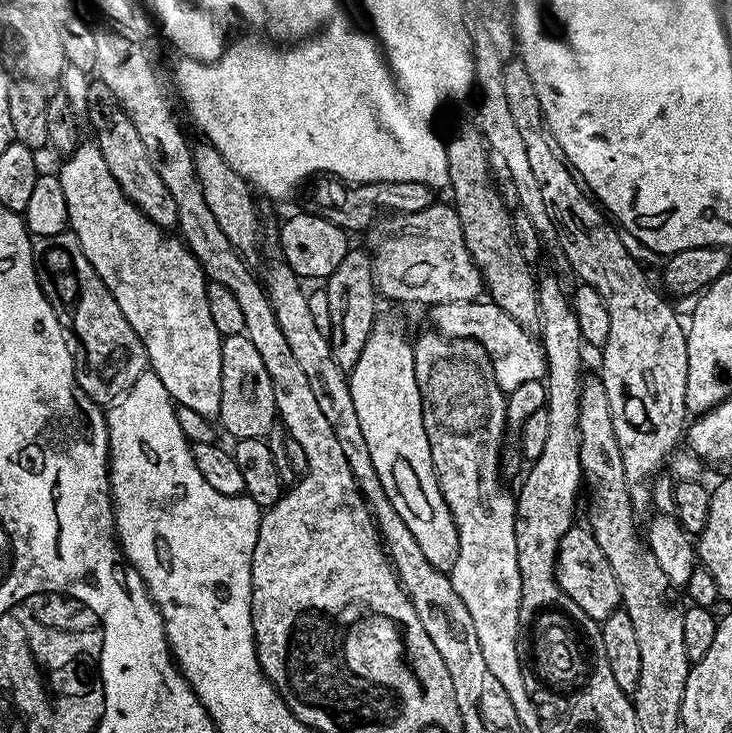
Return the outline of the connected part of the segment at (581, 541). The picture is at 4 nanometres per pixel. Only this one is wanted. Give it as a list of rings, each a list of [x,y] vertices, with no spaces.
[[[573,526],[560,541],[560,551],[556,558],[556,580],[566,595],[594,620],[603,622],[621,607],[618,578],[614,578],[614,570],[610,562],[606,562],[602,546],[598,546],[587,527]]]

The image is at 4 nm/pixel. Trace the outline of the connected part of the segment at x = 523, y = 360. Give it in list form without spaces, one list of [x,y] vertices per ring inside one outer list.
[[[480,300],[437,304],[431,312],[431,327],[441,336],[447,336],[449,340],[473,340],[484,347],[484,353],[492,363],[496,384],[504,393],[518,390],[522,382],[545,379],[547,362],[541,341],[535,335],[532,337],[533,333],[529,329],[514,322],[514,318],[510,318],[510,314],[496,304]]]

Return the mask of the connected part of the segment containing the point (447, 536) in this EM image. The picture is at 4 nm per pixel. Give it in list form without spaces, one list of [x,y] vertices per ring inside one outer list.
[[[394,317],[377,319],[362,350],[362,358],[358,358],[348,376],[348,385],[354,398],[354,410],[358,410],[358,423],[366,437],[366,446],[370,446],[370,459],[374,462],[374,470],[378,470],[378,478],[382,478],[382,486],[386,486],[386,498],[390,498],[394,510],[398,510],[402,522],[410,526],[410,534],[414,534],[422,554],[426,554],[430,561],[430,566],[437,568],[439,572],[451,573],[454,562],[458,562],[458,530],[442,498],[434,462],[430,458],[430,442],[426,438],[422,398],[418,394],[414,370],[414,344],[411,339],[408,341],[403,326]]]

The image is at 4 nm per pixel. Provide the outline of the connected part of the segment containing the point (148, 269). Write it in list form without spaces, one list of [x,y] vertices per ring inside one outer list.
[[[81,142],[74,151],[67,153],[65,160],[68,161],[58,169],[58,175],[62,194],[66,194],[68,228],[78,238],[82,254],[86,254],[90,266],[94,266],[98,278],[102,278],[122,314],[138,334],[147,352],[149,369],[156,373],[176,404],[209,418],[219,417],[222,406],[222,337],[210,315],[210,281],[202,266],[179,235],[166,234],[165,229],[150,222],[142,210],[128,201],[122,186],[118,186],[114,174],[110,174],[110,166],[106,166],[99,144]]]

